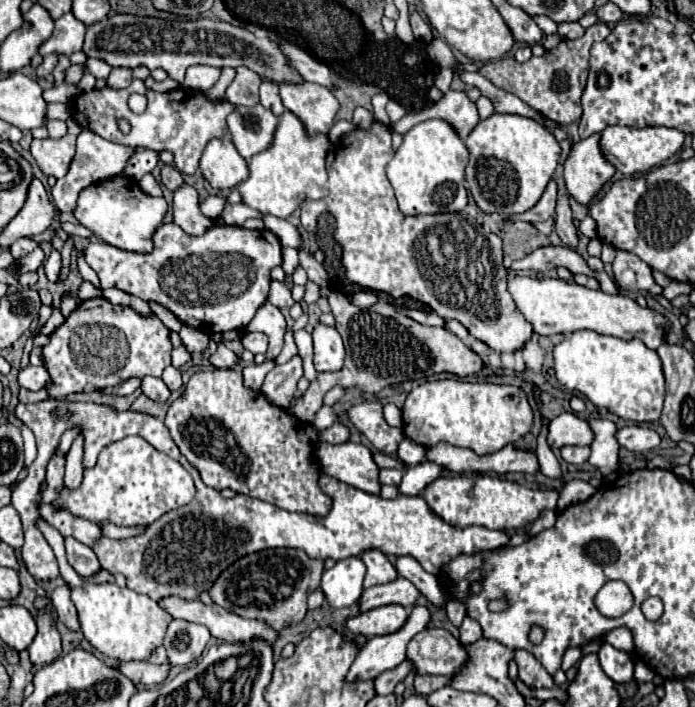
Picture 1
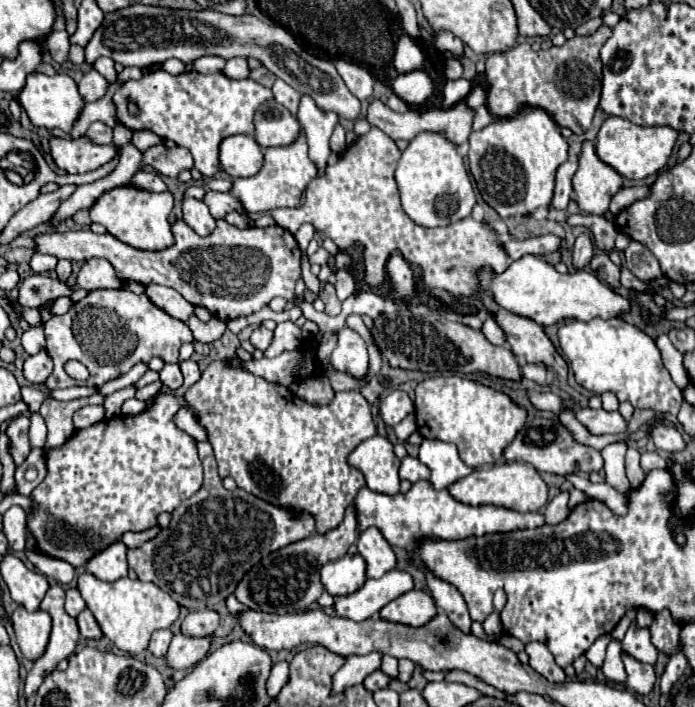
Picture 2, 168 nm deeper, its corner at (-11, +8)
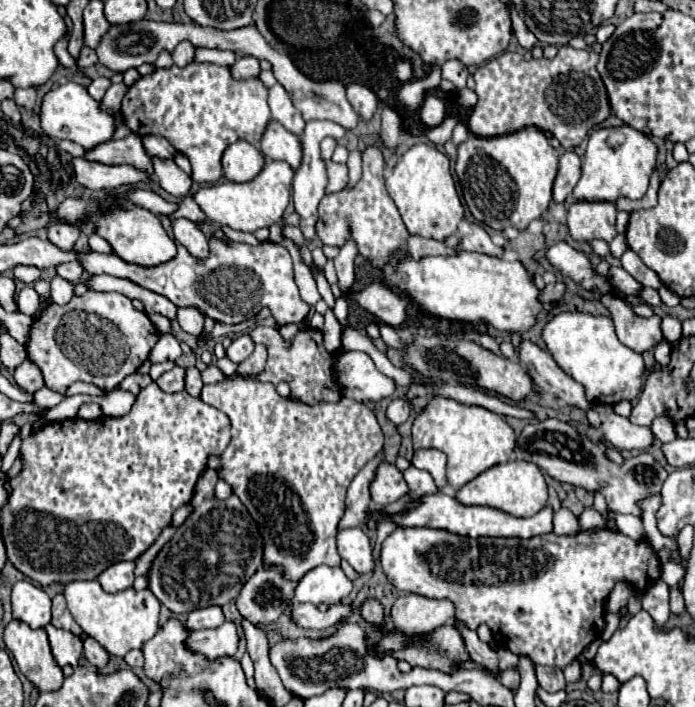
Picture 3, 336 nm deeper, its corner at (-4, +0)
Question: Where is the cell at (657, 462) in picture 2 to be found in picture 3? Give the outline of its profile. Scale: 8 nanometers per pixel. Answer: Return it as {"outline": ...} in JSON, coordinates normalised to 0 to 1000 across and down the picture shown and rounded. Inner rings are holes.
{"outline":[[[801,591],[767,594],[761,603],[755,603],[750,617],[744,620],[744,634],[738,645],[741,651],[773,656],[804,682],[845,690],[847,699],[868,699],[876,721],[888,727],[911,727],[917,733],[922,733],[925,727],[919,710],[948,699],[957,676],[963,673],[957,662],[931,639],[908,645],[896,656],[885,656],[865,631],[842,622],[833,611],[827,611],[824,603]]]}

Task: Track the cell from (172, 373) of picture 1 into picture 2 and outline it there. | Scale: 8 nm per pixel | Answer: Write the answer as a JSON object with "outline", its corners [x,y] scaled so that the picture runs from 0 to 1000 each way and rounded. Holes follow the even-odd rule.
{"outline":[[[265,509],[265,512],[259,512],[259,523],[262,523],[265,533],[263,545],[258,550],[246,553],[240,553],[240,550],[235,550],[235,547],[232,547],[222,562],[210,567],[212,576],[220,570],[220,566],[226,560],[235,556],[260,562],[266,557],[268,552],[271,552],[271,549],[279,543],[279,540],[285,540],[285,535],[288,535],[288,523],[285,523],[285,515],[282,515],[279,509]]]}

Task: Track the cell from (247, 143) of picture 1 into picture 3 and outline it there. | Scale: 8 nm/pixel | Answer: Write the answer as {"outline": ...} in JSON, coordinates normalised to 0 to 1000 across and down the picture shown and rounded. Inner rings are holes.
{"outline":[[[390,173],[384,178],[384,184],[376,195],[376,215],[384,229],[407,226],[422,240],[427,240],[433,235],[433,223],[436,223],[433,198],[422,187],[410,184],[401,173]]]}

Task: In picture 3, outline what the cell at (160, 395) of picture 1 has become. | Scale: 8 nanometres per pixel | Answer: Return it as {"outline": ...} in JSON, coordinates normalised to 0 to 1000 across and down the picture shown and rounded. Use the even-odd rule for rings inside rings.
{"outline":[[[249,518],[249,523],[237,526],[237,529],[226,537],[226,543],[229,543],[229,549],[232,549],[235,554],[243,554],[243,557],[260,554],[260,552],[266,549],[266,521]]]}

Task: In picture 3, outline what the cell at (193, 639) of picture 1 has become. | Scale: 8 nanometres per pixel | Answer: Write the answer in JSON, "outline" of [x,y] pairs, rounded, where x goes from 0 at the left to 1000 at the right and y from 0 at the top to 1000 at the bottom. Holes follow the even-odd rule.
{"outline":[[[306,857],[306,860],[283,860],[272,866],[272,874],[266,883],[272,891],[289,891],[289,888],[312,888],[321,880],[324,880],[324,871],[318,857]]]}

